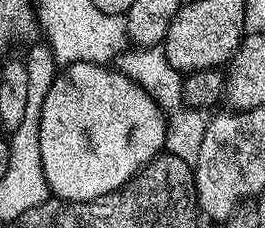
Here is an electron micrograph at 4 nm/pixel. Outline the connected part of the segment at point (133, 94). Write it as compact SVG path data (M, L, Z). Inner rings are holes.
M79 60L66 63L62 68L65 69L54 78L53 85L46 90L45 97L41 100L41 113L38 114L37 124L35 124L35 131L39 134L39 158L43 158L43 174L47 178L47 186L50 193L56 199L70 200L71 202L97 200L100 196L106 196L115 190L119 190L132 176L136 176L142 168L146 168L156 156L162 155L165 147L166 116L151 98L151 94L147 94L135 81L132 81L129 77L125 77L124 74L117 71L113 66L106 66L101 62Z

